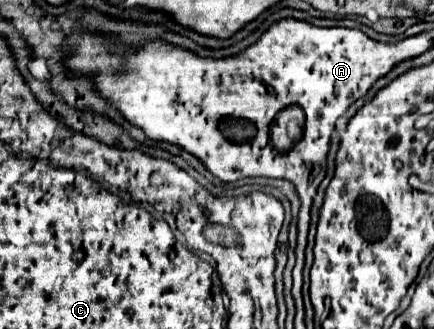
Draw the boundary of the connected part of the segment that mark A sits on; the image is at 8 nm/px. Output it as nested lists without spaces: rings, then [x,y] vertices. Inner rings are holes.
[[[282,19],[274,23],[256,45],[228,59],[204,59],[192,55],[190,51],[160,41],[148,41],[140,49],[116,49],[116,53],[110,53],[110,49],[104,45],[104,39],[106,37],[98,33],[72,33],[70,41],[74,45],[74,51],[66,59],[66,67],[74,75],[94,73],[92,81],[96,91],[114,105],[118,105],[124,117],[132,125],[144,129],[144,133],[150,139],[162,139],[180,145],[188,153],[196,155],[208,167],[208,171],[222,181],[238,181],[244,177],[272,177],[288,179],[294,185],[298,185],[296,191],[300,195],[302,207],[298,219],[294,279],[296,285],[302,285],[304,281],[300,279],[300,275],[306,263],[304,249],[308,245],[310,209],[316,197],[316,187],[326,177],[326,157],[330,149],[330,137],[336,127],[336,119],[354,101],[364,99],[370,87],[376,83],[376,79],[388,75],[400,63],[400,47],[396,47],[396,43],[384,43],[384,47],[368,47],[372,39],[358,29],[316,27],[312,23],[296,19]],[[288,105],[300,105],[304,109],[306,125],[302,139],[290,151],[282,153],[274,149],[274,145],[270,143],[270,125],[274,117]],[[224,119],[228,119],[228,125],[232,125],[232,135],[228,133],[228,137],[222,133]]]

